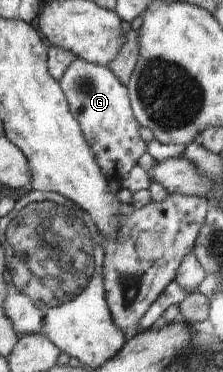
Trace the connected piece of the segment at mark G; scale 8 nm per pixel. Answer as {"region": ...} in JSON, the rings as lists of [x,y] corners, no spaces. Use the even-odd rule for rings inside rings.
{"region":[[[76,58],[64,71],[59,83],[70,103],[71,113],[80,123],[84,138],[100,163],[100,169],[108,175],[108,181],[112,181],[112,193],[116,193],[122,189],[121,178],[126,177],[128,171],[136,165],[136,159],[146,153],[146,143],[138,135],[140,125],[131,109],[127,87],[107,66],[92,64],[81,58]]]}

